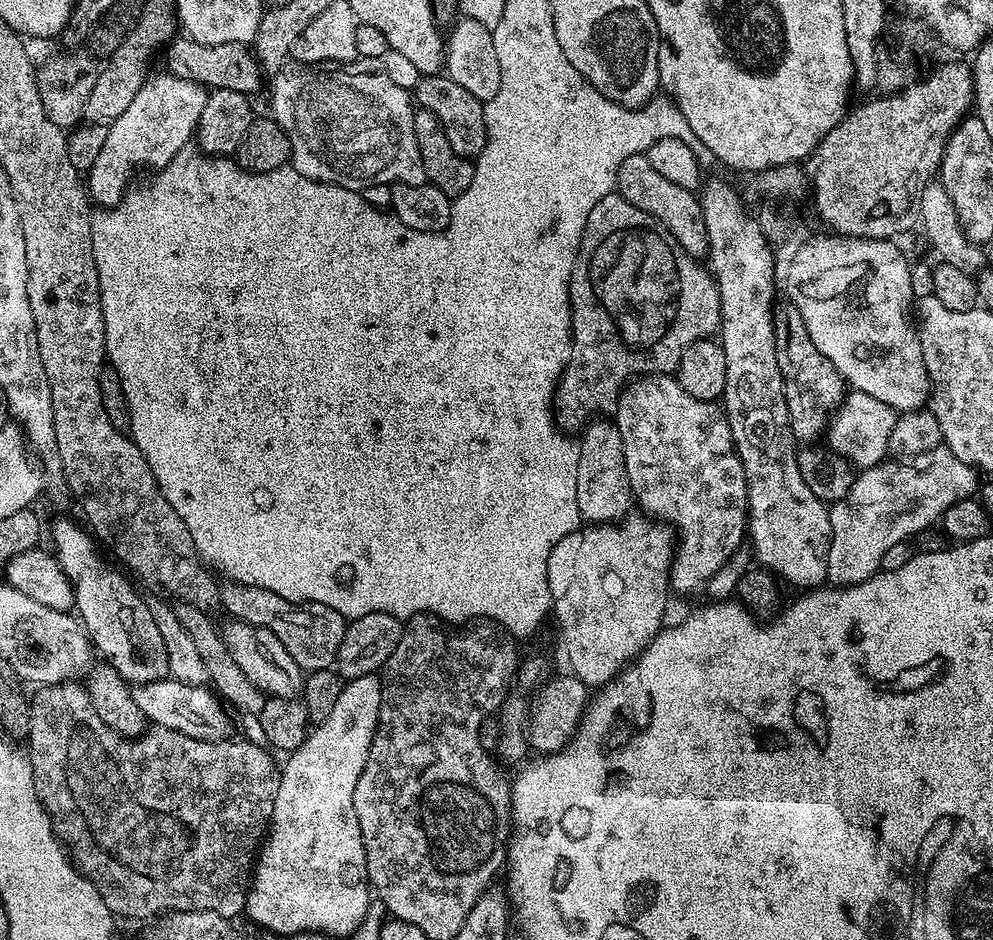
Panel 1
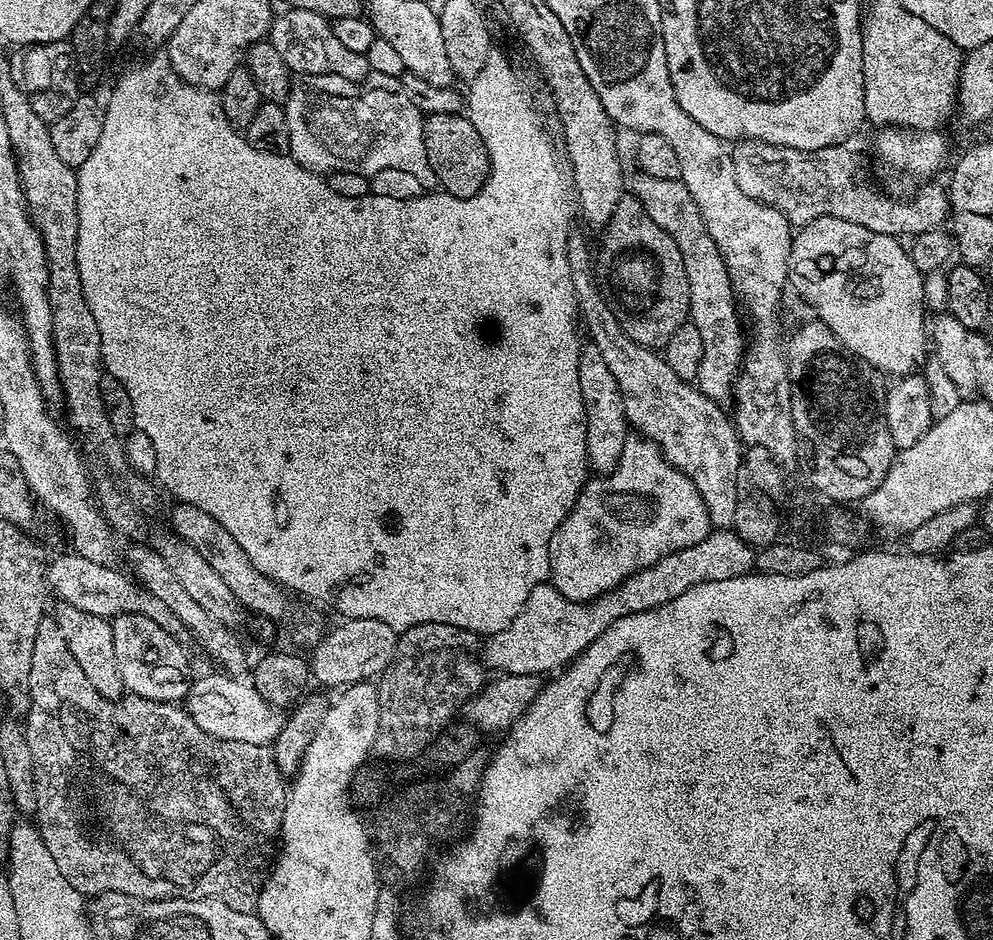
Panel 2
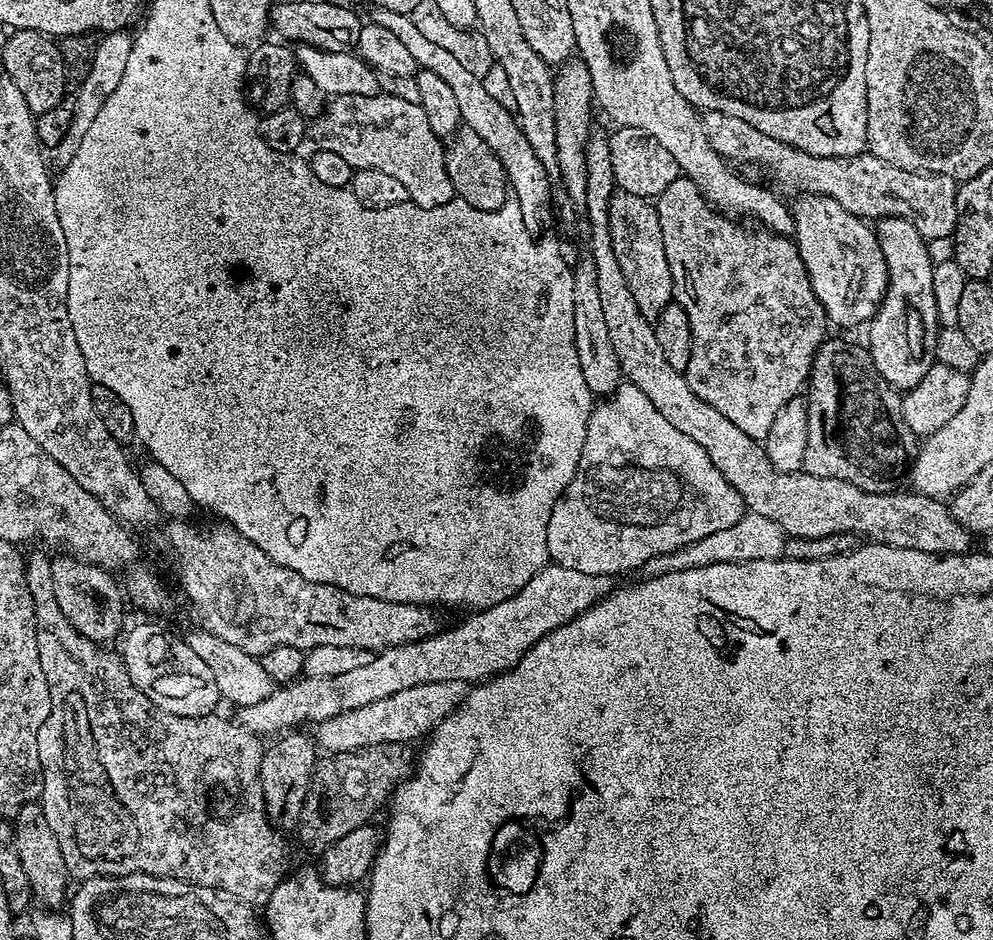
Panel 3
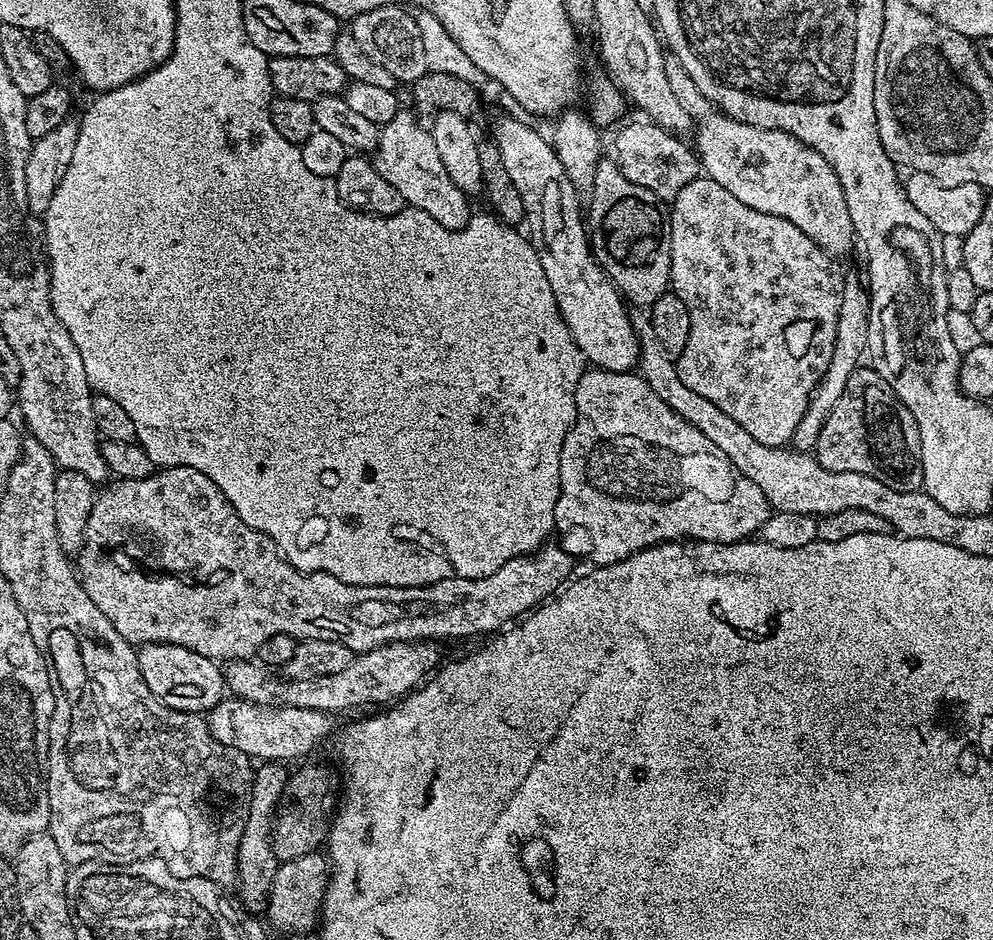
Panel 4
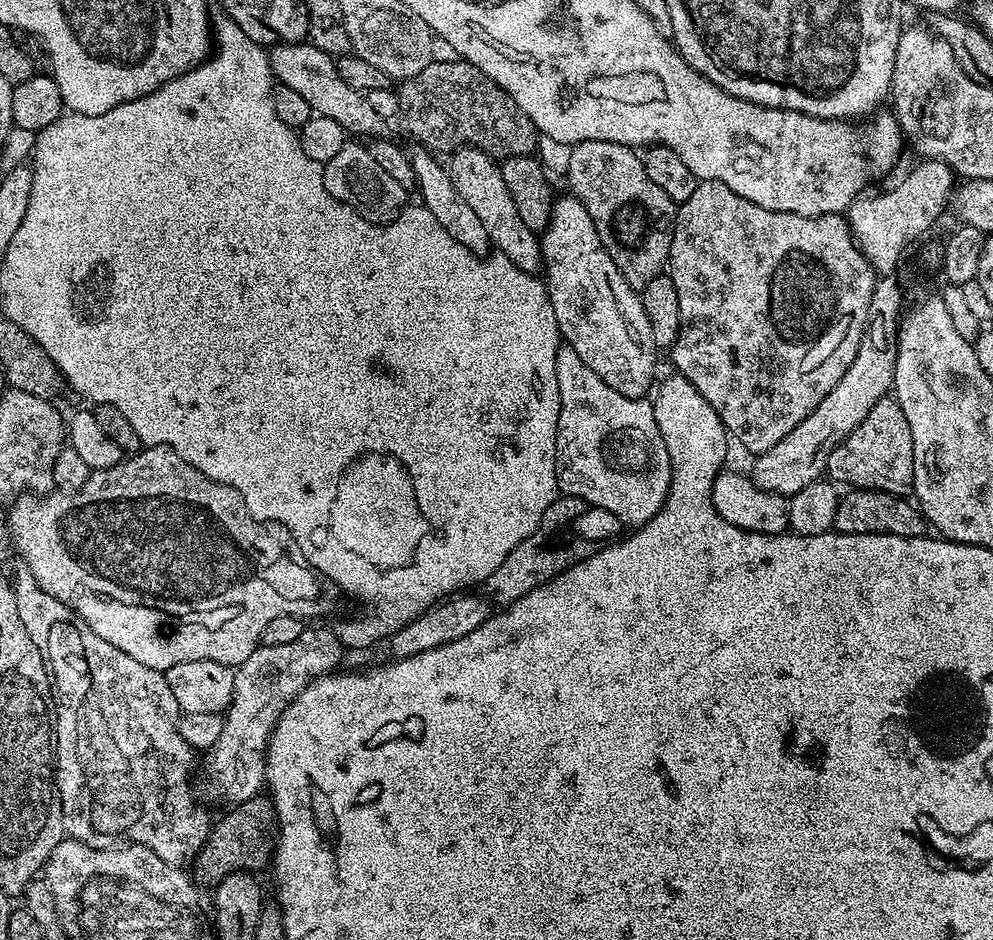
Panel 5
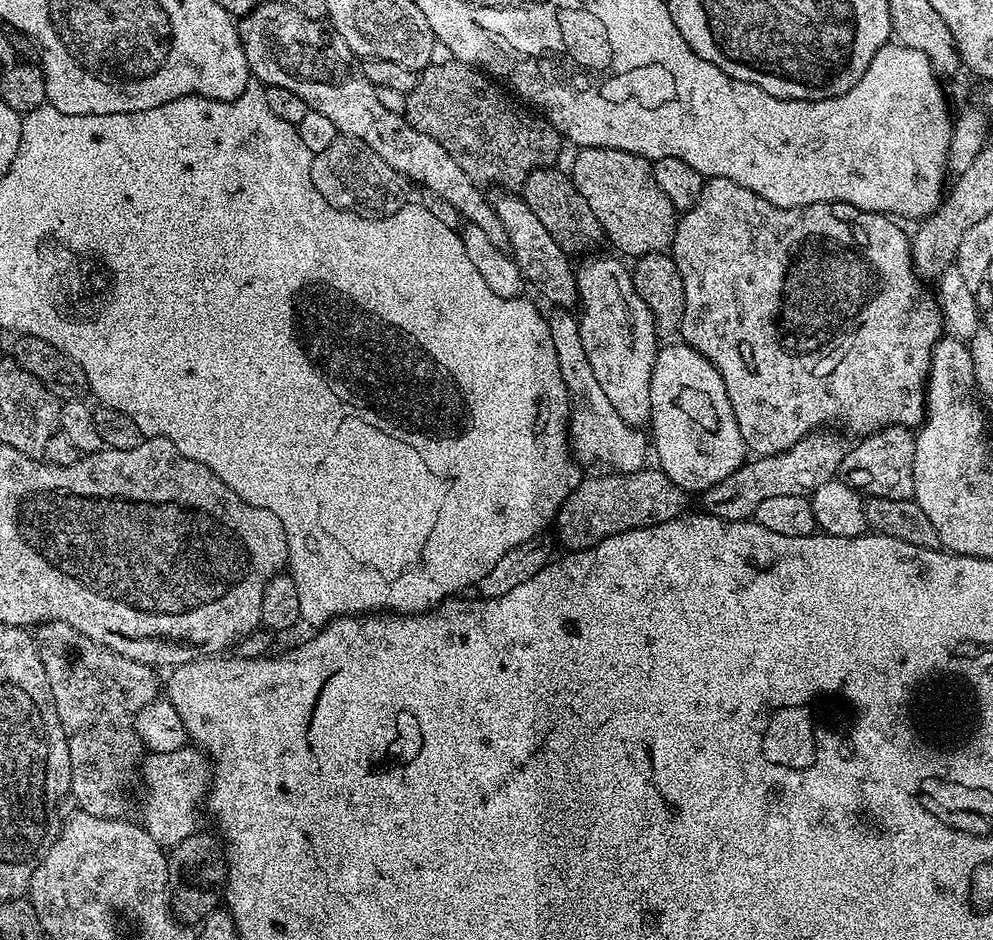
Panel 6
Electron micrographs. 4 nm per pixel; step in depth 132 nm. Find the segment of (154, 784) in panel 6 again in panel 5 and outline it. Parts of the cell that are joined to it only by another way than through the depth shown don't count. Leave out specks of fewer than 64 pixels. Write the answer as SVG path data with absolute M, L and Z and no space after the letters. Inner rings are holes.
M305 626L294 642L286 642L283 646L261 644L246 662L235 665L232 703L226 709L222 734L206 752L208 792L214 799L235 806L261 795L266 784L268 740L278 718L311 680L337 671L344 655L346 649L333 629L331 632L328 628Z

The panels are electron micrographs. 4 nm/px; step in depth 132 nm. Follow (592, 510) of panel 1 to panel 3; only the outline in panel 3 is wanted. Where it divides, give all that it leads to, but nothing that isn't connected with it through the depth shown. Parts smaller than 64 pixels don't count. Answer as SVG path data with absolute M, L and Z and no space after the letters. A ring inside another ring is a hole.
M584 254L580 261L575 261L572 277L574 278L574 346L578 354L578 366L582 366L582 378L586 378L586 386L590 386L593 397L607 398L620 387L622 377L618 366L618 354L614 354L614 346L610 342L610 333L602 315L598 295L598 270L594 266L591 254Z

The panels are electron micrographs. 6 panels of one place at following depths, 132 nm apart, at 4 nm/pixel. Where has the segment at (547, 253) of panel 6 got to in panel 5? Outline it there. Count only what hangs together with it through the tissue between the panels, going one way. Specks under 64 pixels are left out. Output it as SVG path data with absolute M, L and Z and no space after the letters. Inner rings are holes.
M467 146L457 148L451 153L452 164L447 170L452 176L454 190L462 194L462 199L474 209L474 214L486 230L488 243L495 251L502 253L518 270L526 270L533 274L539 273L542 268L540 258L540 236L522 222L518 215L518 206L514 206L514 198L510 198L510 190L506 190L506 182L500 173L500 164L493 157L487 156L482 150Z

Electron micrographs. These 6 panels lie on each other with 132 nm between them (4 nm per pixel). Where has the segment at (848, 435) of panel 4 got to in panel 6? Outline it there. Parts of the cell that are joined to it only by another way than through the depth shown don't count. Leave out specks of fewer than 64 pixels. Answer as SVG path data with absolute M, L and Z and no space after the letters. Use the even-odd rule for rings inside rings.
M891 424L889 428L879 428L877 432L867 433L856 445L845 451L838 479L846 486L850 486L855 492L865 497L877 496L890 499L913 499L914 497L914 450L916 438L913 429L905 428L902 424Z

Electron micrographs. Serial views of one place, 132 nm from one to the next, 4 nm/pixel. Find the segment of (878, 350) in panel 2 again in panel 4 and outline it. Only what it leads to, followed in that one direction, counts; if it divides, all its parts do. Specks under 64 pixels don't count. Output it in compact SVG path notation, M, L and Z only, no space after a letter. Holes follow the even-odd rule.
M713 114L699 121L697 128L700 129L696 132L694 151L700 158L700 166L707 179L718 182L718 186L726 186L726 190L730 190L738 202L746 202L746 206L754 206L754 210L762 210L762 214L774 214L794 222L794 226L798 226L806 238L810 238L833 258L844 256L851 250L854 233L850 210L846 210L846 194L838 182L838 174L834 174L830 162L826 162L818 150L806 146L788 132L750 126L723 114Z

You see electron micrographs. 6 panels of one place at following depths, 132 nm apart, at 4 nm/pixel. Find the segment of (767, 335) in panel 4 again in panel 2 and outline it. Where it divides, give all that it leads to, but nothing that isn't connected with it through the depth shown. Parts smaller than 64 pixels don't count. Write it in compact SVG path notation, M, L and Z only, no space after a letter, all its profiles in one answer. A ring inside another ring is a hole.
M643 170L636 171L627 177L627 191L636 196L646 214L650 214L650 218L654 218L670 238L674 238L678 251L682 253L682 266L686 266L686 282L690 286L688 314L698 334L702 334L702 366L698 366L695 387L712 403L727 405L727 400L729 403L733 399L736 377L744 362L746 332L740 329L740 316L736 313L738 297L732 291L726 262L718 246L714 246L714 238L710 238L706 222L702 222L702 214L684 183L679 179L654 178Z

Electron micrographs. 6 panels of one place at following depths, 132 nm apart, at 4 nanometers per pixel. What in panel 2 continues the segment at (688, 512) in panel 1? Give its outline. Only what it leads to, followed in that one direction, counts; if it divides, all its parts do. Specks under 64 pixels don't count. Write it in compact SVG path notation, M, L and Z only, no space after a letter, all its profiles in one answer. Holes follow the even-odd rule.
M577 230L569 231L566 242L566 258L570 262L570 282L574 282L576 295L576 311L583 331L588 331L587 339L602 354L610 374L614 374L614 382L618 382L618 390L622 390L622 406L626 410L626 418L633 429L636 428L643 439L653 443L660 449L664 459L671 462L682 474L686 474L694 482L698 494L708 507L713 525L720 530L728 530L736 523L736 483L738 482L738 466L742 459L742 441L737 433L735 423L724 413L721 405L707 400L699 388L689 381L680 380L674 370L664 361L659 351L643 348L631 340L622 330L620 320L612 312L609 297L602 291L594 271L594 252L588 249L588 240Z

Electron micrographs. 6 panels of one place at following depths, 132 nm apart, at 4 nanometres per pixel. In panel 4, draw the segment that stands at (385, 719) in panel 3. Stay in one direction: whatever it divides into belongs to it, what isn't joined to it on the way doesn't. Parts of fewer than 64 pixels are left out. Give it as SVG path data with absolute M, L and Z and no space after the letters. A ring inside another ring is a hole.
M225 698L215 704L206 716L208 729L218 742L224 746L234 746L234 750L242 750L242 754L251 756L256 762L289 762L303 761L304 755L310 753L328 734L333 733L335 726L333 717L326 712L309 708L285 708L283 706L261 706L239 698Z

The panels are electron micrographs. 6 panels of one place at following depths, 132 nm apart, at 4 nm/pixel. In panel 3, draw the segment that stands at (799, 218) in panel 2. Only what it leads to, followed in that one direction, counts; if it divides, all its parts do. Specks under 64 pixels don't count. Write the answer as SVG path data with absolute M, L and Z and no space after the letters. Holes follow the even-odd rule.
M704 112L700 117L702 130L706 130L706 138L710 138L710 146L719 156L729 162L737 160L740 164L761 164L784 188L795 194L809 196L829 196L834 198L850 214L860 217L865 222L875 222L885 218L909 220L922 234L925 240L952 236L958 222L958 198L956 189L958 182L949 176L933 176L931 172L911 172L898 166L890 166L890 162L882 162L882 158L871 154L847 156L846 158L822 158L814 154L806 154L786 142L778 142L778 138L770 138L770 134L762 134L762 130L754 130L750 122L742 122L742 118L734 118L734 114L721 112Z

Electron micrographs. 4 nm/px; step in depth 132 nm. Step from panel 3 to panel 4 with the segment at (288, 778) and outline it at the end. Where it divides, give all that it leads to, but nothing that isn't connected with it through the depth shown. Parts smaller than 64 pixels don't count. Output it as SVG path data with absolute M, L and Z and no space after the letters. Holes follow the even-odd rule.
M264 762L253 771L252 789L250 790L250 810L246 814L246 830L242 830L242 842L238 842L238 866L236 879L240 888L240 900L244 903L243 911L248 914L260 914L267 909L271 882L281 861L276 859L272 849L272 830L276 807L290 775L289 769L280 762Z

